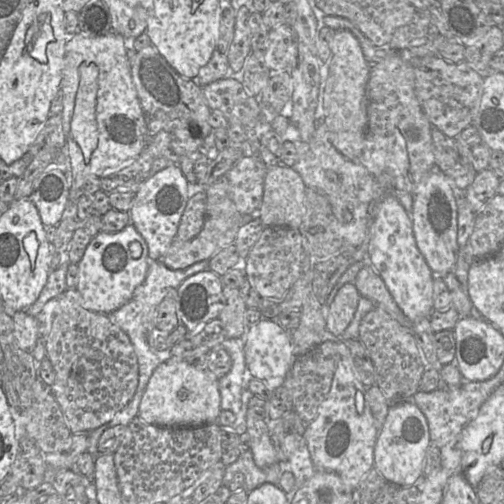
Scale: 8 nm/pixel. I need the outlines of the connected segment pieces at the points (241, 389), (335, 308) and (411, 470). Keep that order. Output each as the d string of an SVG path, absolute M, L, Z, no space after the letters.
M245 334L240 338L226 338L221 346L229 353L232 367L226 375L218 379L220 407L236 416L237 428L234 432L240 435L246 432L246 384L253 378L245 361Z
M347 283L338 290L326 315L326 327L334 336L342 336L353 319L360 297L353 283Z
M411 401L391 404L374 447L374 467L389 483L410 487L423 475L425 457L431 444L427 419Z

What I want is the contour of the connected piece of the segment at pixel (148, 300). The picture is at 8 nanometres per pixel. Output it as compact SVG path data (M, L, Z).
M151 260L146 278L144 282L136 288L132 298L119 309L108 314L110 320L121 330L123 330L132 342L138 361L139 381L137 390L131 401L122 410L118 411L108 423L88 432L90 435L88 437L87 452L91 453L93 456L97 456L99 454L98 443L104 431L117 425L128 425L131 420L137 417L140 401L152 373L158 365L168 360L172 356L170 350L153 351L148 342L149 334L156 329L155 320L157 317L158 305L164 299L168 290L174 288L177 289L188 277L208 269L208 260L195 263L186 269L180 270L171 270L160 261Z

